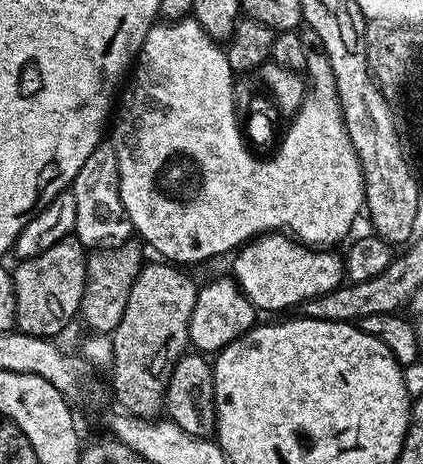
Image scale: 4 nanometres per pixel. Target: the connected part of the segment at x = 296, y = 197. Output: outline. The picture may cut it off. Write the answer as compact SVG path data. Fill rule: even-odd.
M193 17L155 22L144 37L132 74L121 88L112 115L112 142L116 149L116 165L120 169L122 213L133 234L149 250L151 247L158 254L155 256L175 265L202 263L205 259L218 257L218 247L214 243L216 233L222 231L222 227L218 227L218 211L234 211L234 219L250 215L250 231L255 231L258 236L263 233L285 233L315 249L333 248L333 243L340 242L353 229L358 214L362 215L364 211L365 177L362 175L356 149L346 132L328 57L321 53L311 54L308 59L309 71L309 90L305 92L302 107L289 120L290 128L286 136L281 136L276 147L278 152L271 159L257 159L258 155L244 138L234 107L233 85L236 72L229 67L227 52L211 39L209 33ZM170 151L190 151L190 155L198 155L198 159L202 159L197 170L200 172L202 188L206 191L206 207L194 207L194 211L202 211L202 219L198 219L198 223L208 225L210 245L202 244L202 227L194 227L194 231L186 227L194 215L182 215L182 223L174 223L174 203L166 202L166 199L160 199L154 194L154 167L158 167L158 163L162 163Z

